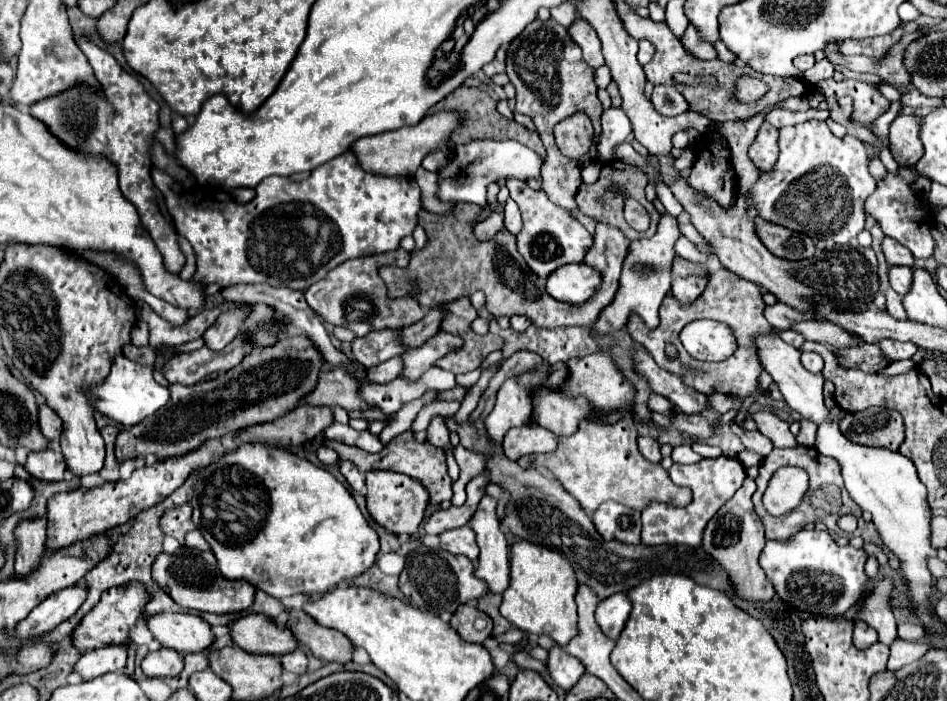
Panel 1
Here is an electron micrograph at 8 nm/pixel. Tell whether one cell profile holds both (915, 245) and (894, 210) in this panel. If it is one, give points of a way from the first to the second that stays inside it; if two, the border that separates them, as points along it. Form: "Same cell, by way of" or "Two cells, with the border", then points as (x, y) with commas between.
Same cell, by way of (902, 228)

